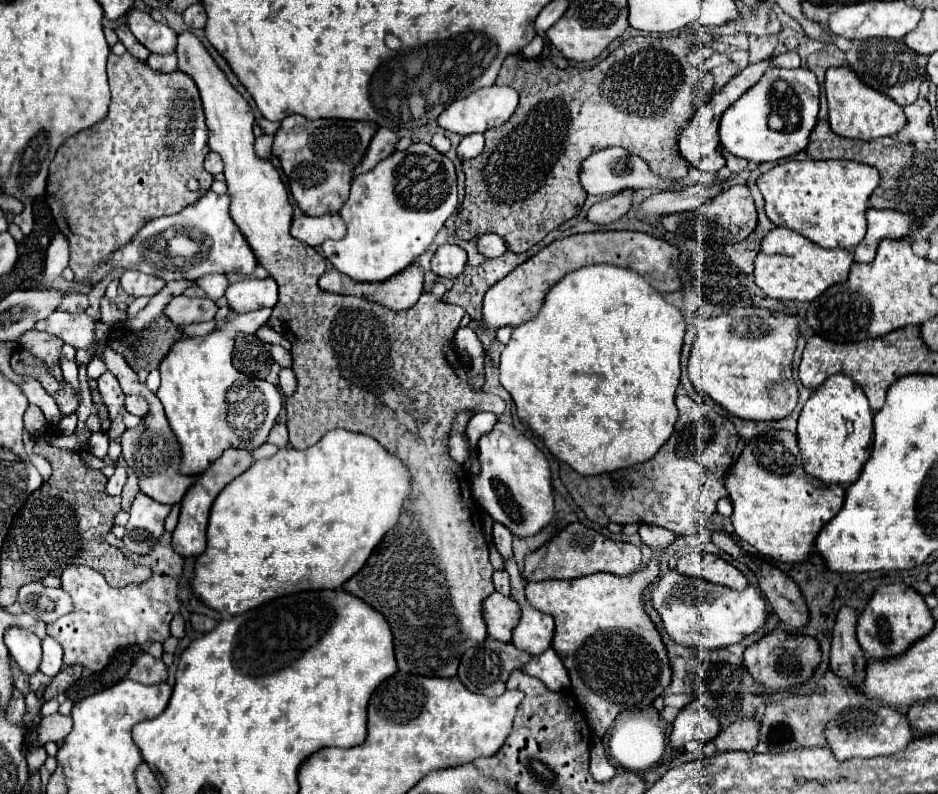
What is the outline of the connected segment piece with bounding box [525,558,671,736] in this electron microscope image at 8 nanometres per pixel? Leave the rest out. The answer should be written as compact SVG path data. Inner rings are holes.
M653 558L647 568L619 578L613 574L597 572L591 576L581 576L575 580L545 580L545 582L529 582L525 586L527 600L533 608L547 612L555 618L555 638L553 648L563 660L569 678L571 692L591 724L597 736L603 736L607 728L613 724L619 712L635 712L645 706L651 706L657 696L661 696L671 684L671 662L667 656L667 648L643 608L643 588L659 576L659 560Z

